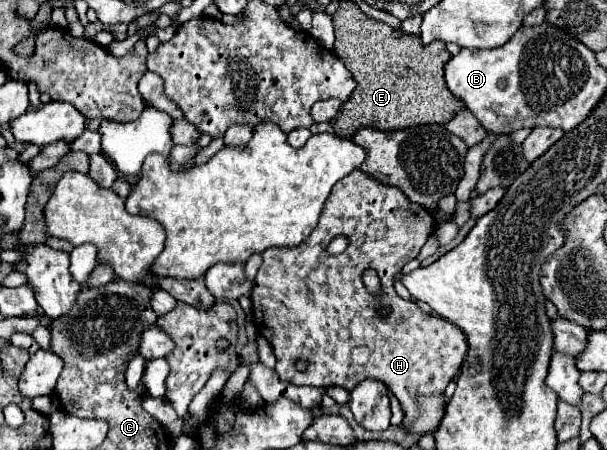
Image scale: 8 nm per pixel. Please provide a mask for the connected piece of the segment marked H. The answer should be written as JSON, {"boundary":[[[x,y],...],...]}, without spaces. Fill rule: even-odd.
{"boundary":[[[355,170],[335,184],[335,190],[331,190],[323,206],[323,214],[309,238],[305,238],[291,250],[283,250],[281,246],[265,250],[263,264],[255,276],[255,286],[251,292],[253,324],[275,352],[275,370],[279,378],[297,386],[341,386],[345,390],[353,390],[353,386],[357,386],[365,378],[375,378],[389,386],[389,390],[397,396],[403,410],[401,428],[415,434],[433,434],[439,428],[445,410],[443,392],[465,360],[467,340],[455,324],[433,314],[423,314],[415,302],[399,298],[393,288],[397,272],[401,272],[401,268],[409,260],[417,258],[431,232],[433,218],[427,208],[413,204],[395,186],[381,184],[375,178],[369,178],[365,172]],[[335,236],[345,236],[349,240],[345,252],[339,256],[331,256],[327,252],[327,246]],[[367,268],[379,274],[381,294],[367,292],[363,284],[363,272]],[[379,304],[389,304],[391,318],[383,320],[377,314]],[[359,346],[369,350],[369,358],[365,364],[353,362],[353,350]],[[297,358],[309,360],[305,372],[299,372],[295,368]]]}

